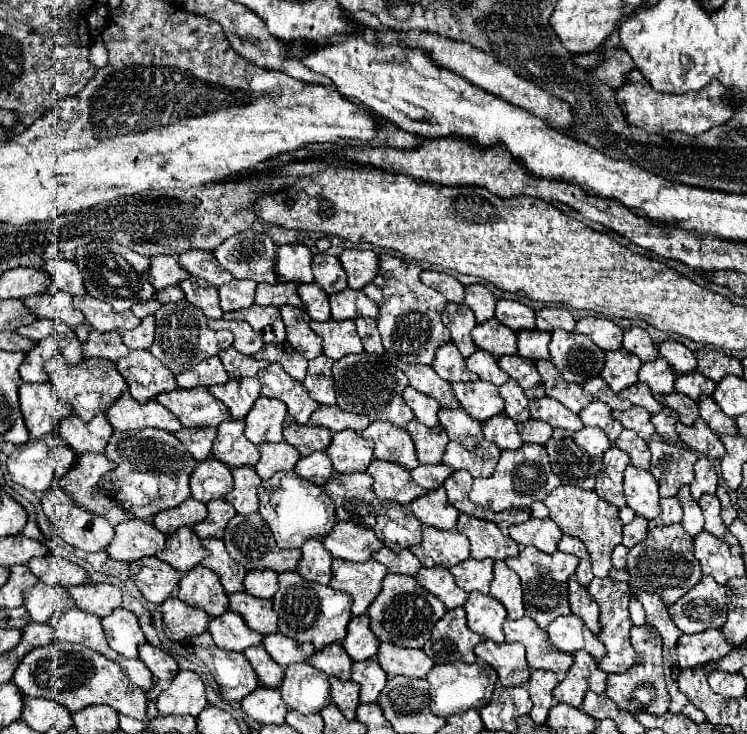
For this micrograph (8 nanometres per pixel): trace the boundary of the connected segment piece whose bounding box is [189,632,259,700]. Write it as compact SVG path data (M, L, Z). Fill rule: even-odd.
M209 632L193 636L189 646L191 652L207 664L225 700L243 700L251 690L259 688L257 674L253 672L249 660L239 652L217 648Z

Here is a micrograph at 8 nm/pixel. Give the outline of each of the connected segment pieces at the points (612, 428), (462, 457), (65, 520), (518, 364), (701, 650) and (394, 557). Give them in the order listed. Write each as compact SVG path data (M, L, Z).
M597 400L591 402L587 408L583 408L579 412L579 416L585 426L599 426L609 436L611 442L615 442L617 436L621 434L619 420L615 420L611 416L611 408L607 408L607 404L603 404L603 402L597 402Z
M449 442L443 464L453 470L467 470L473 478L487 478L495 472L501 450L491 442L481 442L475 450L465 450L457 442Z
M55 482L51 488L47 488L41 496L41 506L43 506L43 512L47 516L47 520L51 522L53 530L69 544L69 546L75 546L75 548L81 548L85 552L105 552L107 544L113 540L113 526L101 518L101 516L95 516L83 508L79 508L77 504L73 504L67 494L63 494L61 486Z
M513 354L513 356L501 356L497 360L497 364L503 372L507 372L511 378L515 378L521 384L527 398L533 400L533 398L543 398L545 396L541 376L539 376L539 372L537 372L537 368L531 360Z
M707 630L697 634L683 634L677 642L677 664L679 668L693 668L709 660L723 658L731 652L727 640L723 640L721 630Z
M381 548L375 556L377 562L385 564L389 568L389 572L393 574L405 574L405 576L415 576L421 568L421 562L415 558L415 554L411 554L409 550L403 552L391 552L389 548Z

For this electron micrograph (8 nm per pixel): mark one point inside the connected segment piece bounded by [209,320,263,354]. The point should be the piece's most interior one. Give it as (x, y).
(246, 341)

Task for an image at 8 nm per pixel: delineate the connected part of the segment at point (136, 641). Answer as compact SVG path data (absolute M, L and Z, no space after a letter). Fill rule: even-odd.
M115 608L107 618L103 618L103 630L109 646L125 658L137 658L139 644L147 642L137 616L125 608Z

